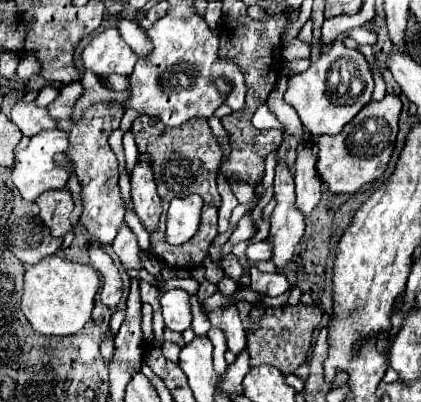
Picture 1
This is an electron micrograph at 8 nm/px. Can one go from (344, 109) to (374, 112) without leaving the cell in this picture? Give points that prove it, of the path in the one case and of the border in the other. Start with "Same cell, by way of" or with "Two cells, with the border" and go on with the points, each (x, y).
Two cells, with the border (315, 141), (323, 135), (336, 135), (338, 132), (341, 132), (342, 128), (352, 122), (364, 110), (365, 105), (368, 105), (370, 100), (372, 100)

